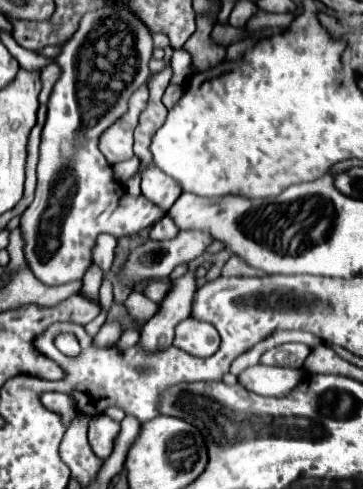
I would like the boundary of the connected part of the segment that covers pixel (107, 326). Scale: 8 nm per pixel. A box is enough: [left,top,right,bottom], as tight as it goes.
[95,319,123,345]

